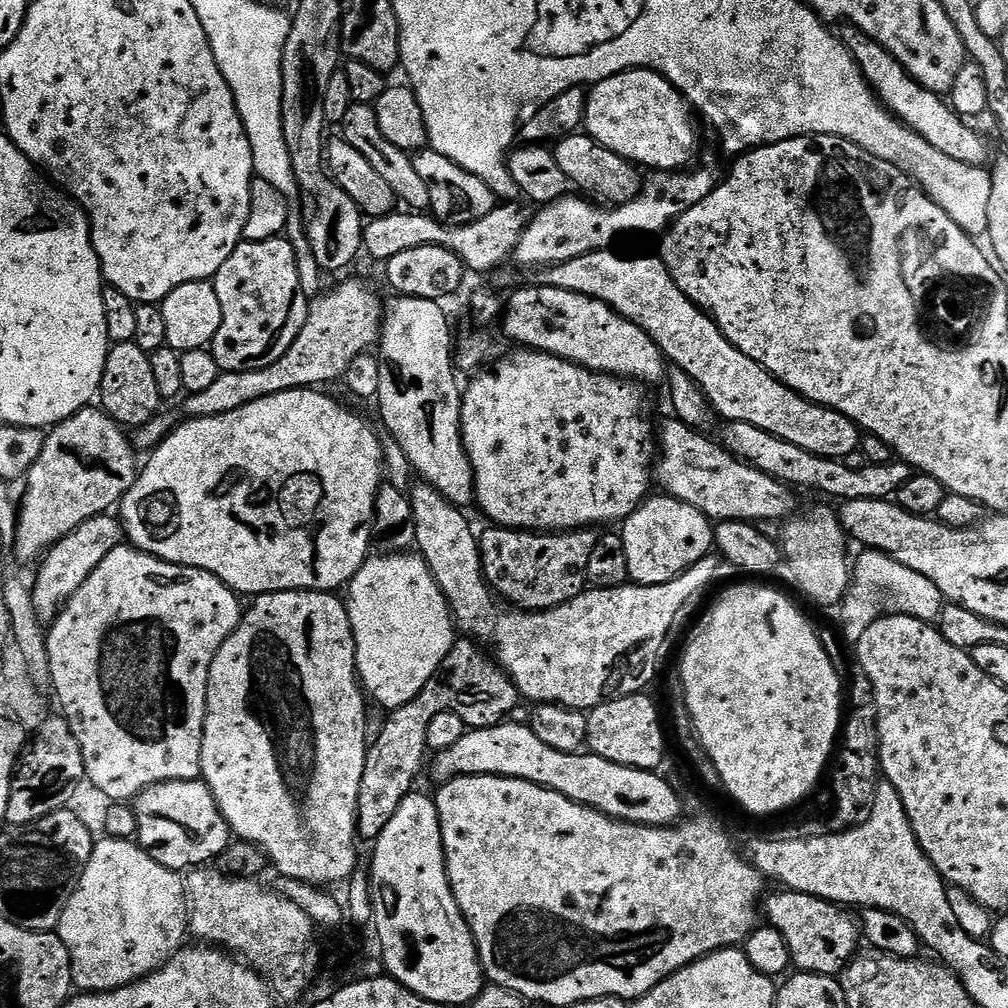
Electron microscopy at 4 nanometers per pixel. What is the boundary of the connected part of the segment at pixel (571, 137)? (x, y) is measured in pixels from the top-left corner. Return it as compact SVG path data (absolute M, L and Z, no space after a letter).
M565 134L555 141L554 153L558 170L566 174L569 185L576 184L587 199L601 206L615 206L633 200L638 191L637 169L618 154L606 150L592 136L587 134Z

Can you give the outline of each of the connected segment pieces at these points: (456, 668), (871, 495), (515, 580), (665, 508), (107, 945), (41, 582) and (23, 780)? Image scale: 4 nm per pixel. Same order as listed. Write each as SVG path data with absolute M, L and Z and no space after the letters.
M468 638L457 639L456 643L446 654L440 669L436 675L430 677L418 695L405 705L391 709L385 718L385 726L382 734L379 735L378 742L368 750L366 758L366 770L364 771L364 788L366 791L360 798L360 810L358 813L359 823L368 831L369 841L375 842L386 830L386 822L394 818L398 806L402 806L405 796L413 791L412 783L416 780L416 775L420 772L420 767L425 767L426 756L424 752L428 748L426 742L426 730L430 726L430 718L434 718L443 712L453 712L462 718L462 722L469 729L492 728L495 724L505 723L506 718L516 708L518 693L512 677L496 663L495 659L484 657L485 649L479 643Z
M728 422L723 427L720 436L718 435L719 443L736 459L743 460L762 474L774 477L781 484L795 486L797 489L809 488L812 492L833 496L836 502L887 500L899 490L902 482L906 482L914 474L912 465L905 464L899 458L893 459L890 464L867 464L862 470L850 470L843 460L810 454L810 450L802 450L802 446L794 446L794 442L786 442L782 438L766 434L766 430L758 430L758 426L750 426L746 422Z
M488 526L478 536L480 565L489 588L505 605L525 612L544 612L570 602L585 591L586 565L597 533L592 528L570 532L534 532L519 528Z
M667 494L654 496L637 504L622 524L626 562L630 562L628 578L633 584L670 582L714 548L714 524L703 512Z
M100 838L92 845L90 862L74 890L66 910L62 910L58 935L66 946L72 963L72 983L81 993L113 992L127 984L156 972L185 943L188 926L186 880L181 873L170 870L154 858L139 843L132 840Z
M105 514L82 522L82 526L70 530L66 538L59 540L44 553L38 564L40 569L36 572L36 581L32 580L30 584L34 614L42 625L51 625L56 615L64 609L64 603L76 593L78 586L82 586L82 582L86 582L86 578L98 570L106 554L121 547L124 539L124 529L119 519L115 515Z
M49 715L41 728L31 733L24 751L18 757L16 771L12 773L10 802L6 806L7 823L12 826L33 824L38 822L38 818L46 818L46 814L69 807L74 800L75 787L85 778L78 738L74 738L63 715Z

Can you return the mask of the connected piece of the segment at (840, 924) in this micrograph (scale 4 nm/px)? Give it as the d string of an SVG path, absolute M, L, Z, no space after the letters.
M776 890L770 896L763 901L762 912L768 915L767 923L785 939L791 963L802 972L839 977L857 955L856 947L862 944L857 921L853 917L851 920L843 907L817 896L787 890Z

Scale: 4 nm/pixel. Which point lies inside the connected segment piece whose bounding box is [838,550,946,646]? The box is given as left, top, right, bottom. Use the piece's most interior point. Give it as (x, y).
(879, 585)

